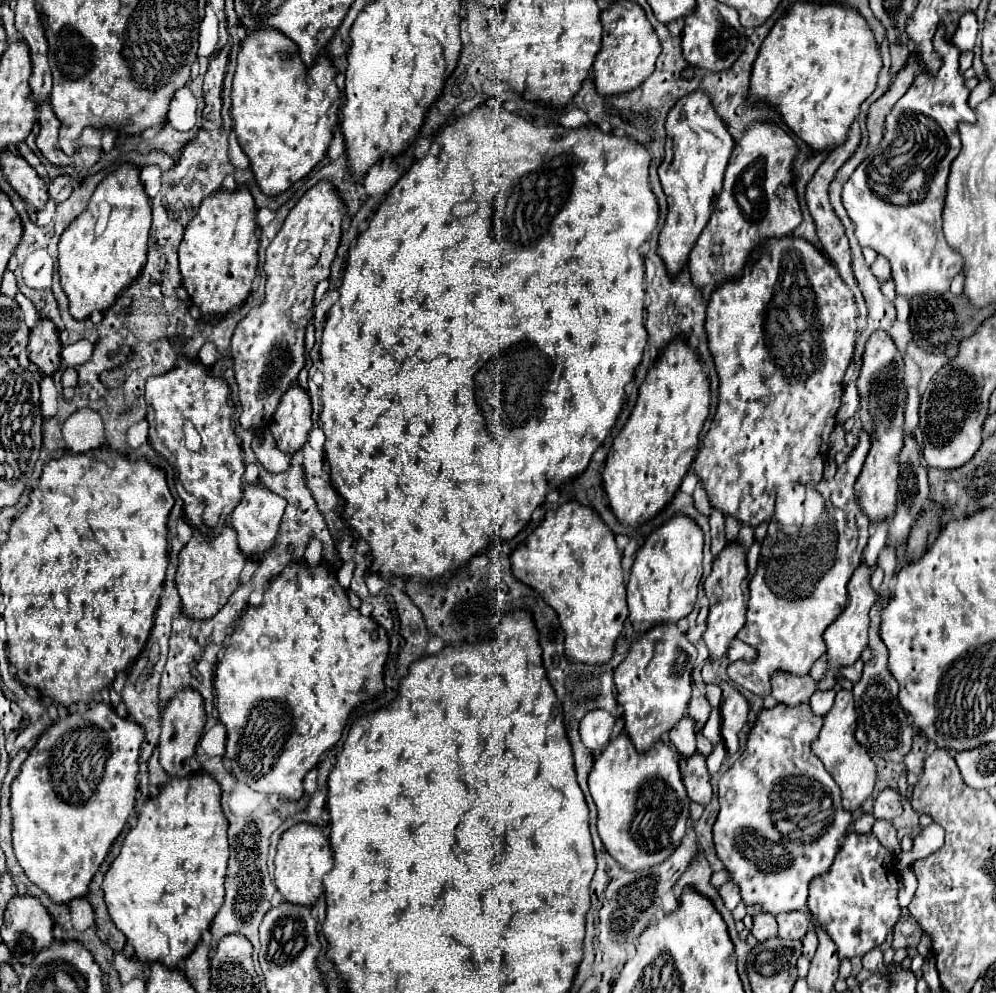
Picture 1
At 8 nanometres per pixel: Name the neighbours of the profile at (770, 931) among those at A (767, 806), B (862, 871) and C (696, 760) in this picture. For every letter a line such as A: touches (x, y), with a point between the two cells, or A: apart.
A: touches (767, 912)
B: apart
C: apart

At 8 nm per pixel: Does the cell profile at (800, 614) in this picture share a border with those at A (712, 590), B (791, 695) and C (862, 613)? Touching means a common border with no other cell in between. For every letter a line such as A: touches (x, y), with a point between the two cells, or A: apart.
A: touches (745, 610)
B: touches (786, 672)
C: touches (842, 609)

